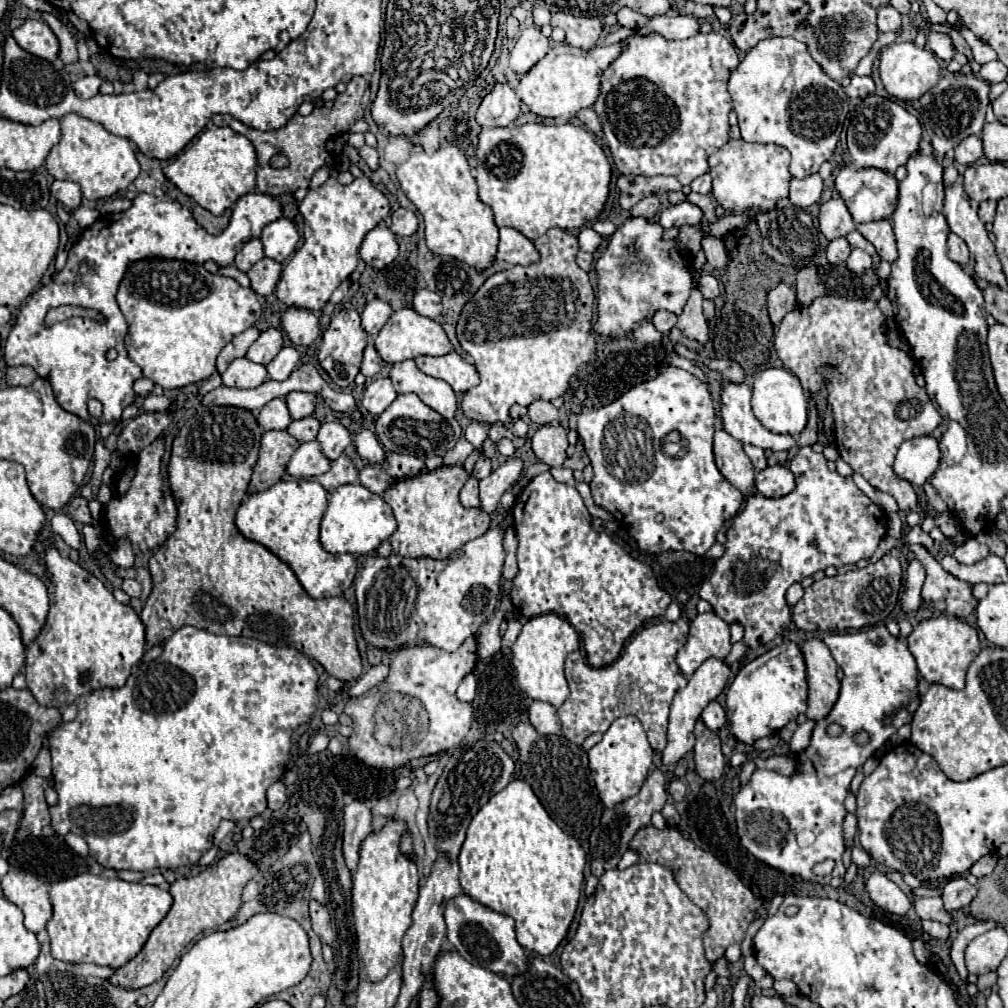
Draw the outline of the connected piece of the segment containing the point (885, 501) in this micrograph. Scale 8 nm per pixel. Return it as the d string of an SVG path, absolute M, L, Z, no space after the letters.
M853 474L853 480L855 480L855 484L861 488L861 492L863 494L867 494L875 504L883 504L881 508L889 514L889 512L897 512L899 510L899 506L895 504L895 498L891 496L891 494L881 494L877 488L873 488L861 474Z

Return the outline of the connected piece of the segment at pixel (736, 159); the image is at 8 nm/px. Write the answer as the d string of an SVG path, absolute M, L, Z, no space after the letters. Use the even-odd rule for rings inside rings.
M743 138L729 140L709 156L709 174L713 176L713 198L732 213L751 208L769 212L783 196L789 196L789 152L777 144L749 144Z

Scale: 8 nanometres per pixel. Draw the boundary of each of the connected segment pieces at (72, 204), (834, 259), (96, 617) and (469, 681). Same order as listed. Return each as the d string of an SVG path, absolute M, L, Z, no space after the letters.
M55 180L51 184L51 194L69 210L81 206L81 188L71 180Z
M837 238L827 246L827 260L831 264L843 264L851 254L851 246L845 238Z
M55 548L47 550L47 568L51 572L51 610L47 614L47 622L35 642L27 646L27 662L25 662L25 676L27 686L33 692L35 700L43 706L69 706L79 696L87 694L91 688L117 688L123 686L131 674L131 666L135 666L141 656L145 654L145 626L135 614L131 606L125 606L115 600L115 596L105 588L105 584L95 578L91 572L83 570L79 564L65 560L59 556Z
M467 674L467 676L463 678L463 682L459 684L455 696L457 696L457 700L461 700L461 702L471 702L471 700L475 698L475 692L477 692L477 682L475 682L473 674Z

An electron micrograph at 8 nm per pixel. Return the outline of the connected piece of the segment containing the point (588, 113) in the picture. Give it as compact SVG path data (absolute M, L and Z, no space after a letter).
M585 108L585 110L581 110L577 116L579 116L579 120L581 120L591 132L595 132L599 138L603 138L601 124L599 124L599 118L597 118L597 114L595 114L593 108Z

